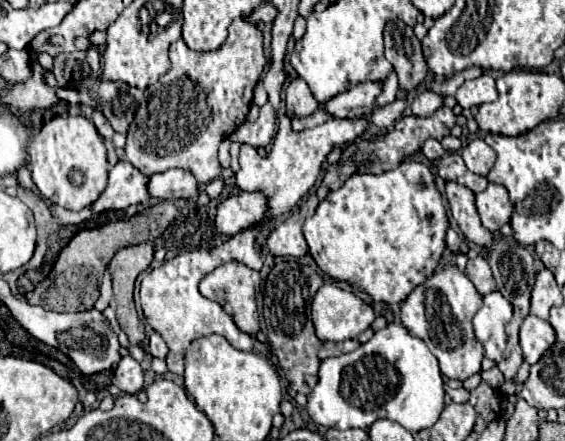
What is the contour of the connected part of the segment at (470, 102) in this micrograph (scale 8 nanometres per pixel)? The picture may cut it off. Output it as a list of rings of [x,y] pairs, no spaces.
[[[483,74],[475,80],[465,80],[455,94],[455,100],[465,110],[485,102],[495,102],[495,98],[497,98],[497,88],[495,88],[495,80],[489,74]]]

